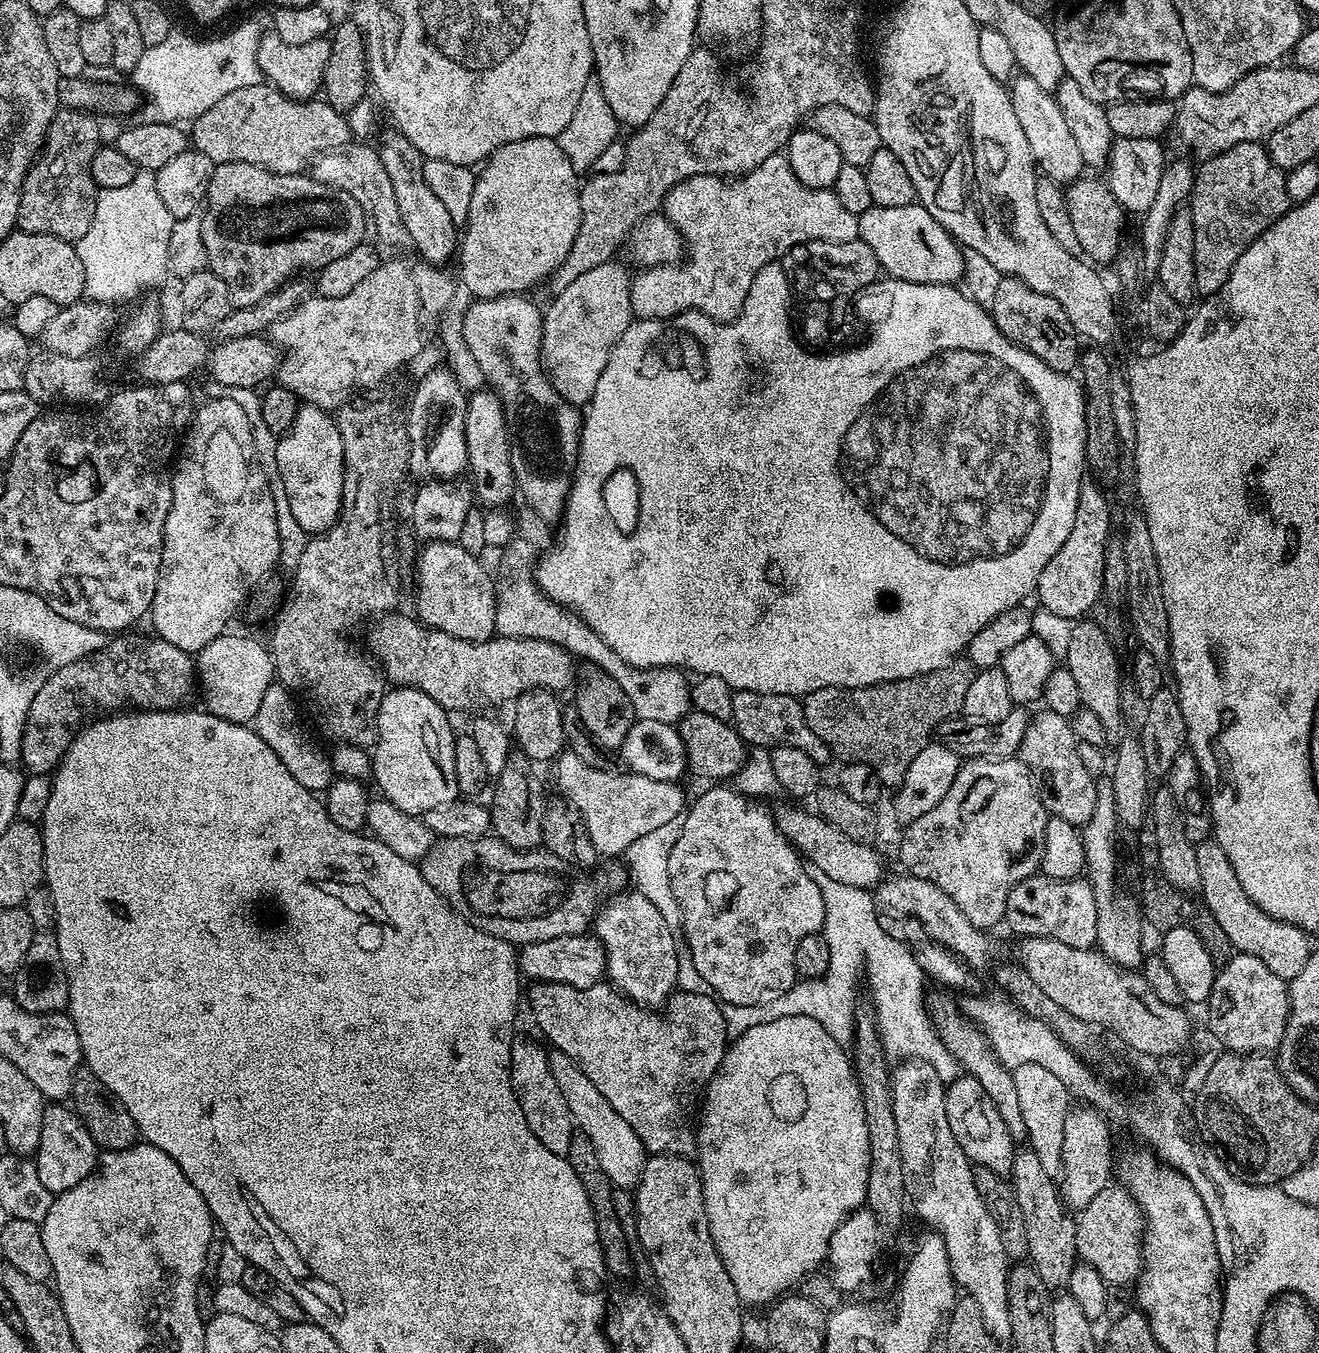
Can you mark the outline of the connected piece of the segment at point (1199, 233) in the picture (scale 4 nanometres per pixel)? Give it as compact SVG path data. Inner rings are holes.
M1251 140L1199 163L1188 207L1195 224L1195 286L1207 298L1226 284L1238 258L1289 211L1292 201L1285 171L1270 158L1261 141Z

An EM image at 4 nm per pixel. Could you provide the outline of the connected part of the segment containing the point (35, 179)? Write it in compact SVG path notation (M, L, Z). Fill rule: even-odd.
M61 107L50 122L48 135L39 156L32 161L32 168L26 174L24 185L20 191L16 228L30 234L50 234L54 238L77 241L90 230L90 222L94 222L96 209L96 193L98 191L94 178L90 174L90 162L94 162L94 154L102 147L100 140L100 124L91 111L82 108Z

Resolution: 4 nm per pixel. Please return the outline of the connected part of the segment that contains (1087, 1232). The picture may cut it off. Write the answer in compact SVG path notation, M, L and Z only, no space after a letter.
M1107 1186L1098 1191L1090 1204L1078 1212L1076 1255L1079 1263L1094 1266L1105 1284L1131 1285L1144 1263L1141 1243L1144 1239L1144 1215L1122 1186Z

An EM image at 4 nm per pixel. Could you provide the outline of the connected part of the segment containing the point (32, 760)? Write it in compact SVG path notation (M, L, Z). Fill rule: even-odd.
M132 634L113 635L86 658L49 671L49 676L33 691L19 759L31 775L48 774L55 769L85 723L84 712L88 718L113 710L171 712L183 709L188 696L197 695L197 665L189 653L170 646L170 642L155 634L128 635Z

